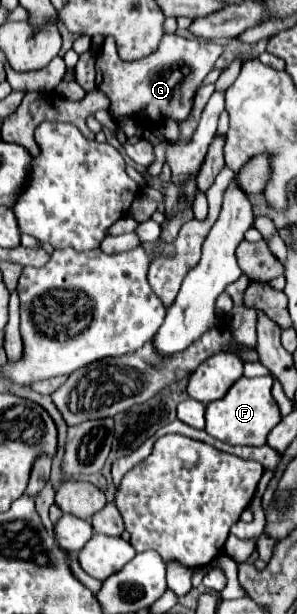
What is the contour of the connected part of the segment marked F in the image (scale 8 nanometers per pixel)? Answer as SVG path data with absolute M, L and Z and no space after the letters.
M271 376L241 378L237 380L221 400L215 400L205 410L205 432L231 446L263 446L271 428L277 426L279 408L271 398Z

